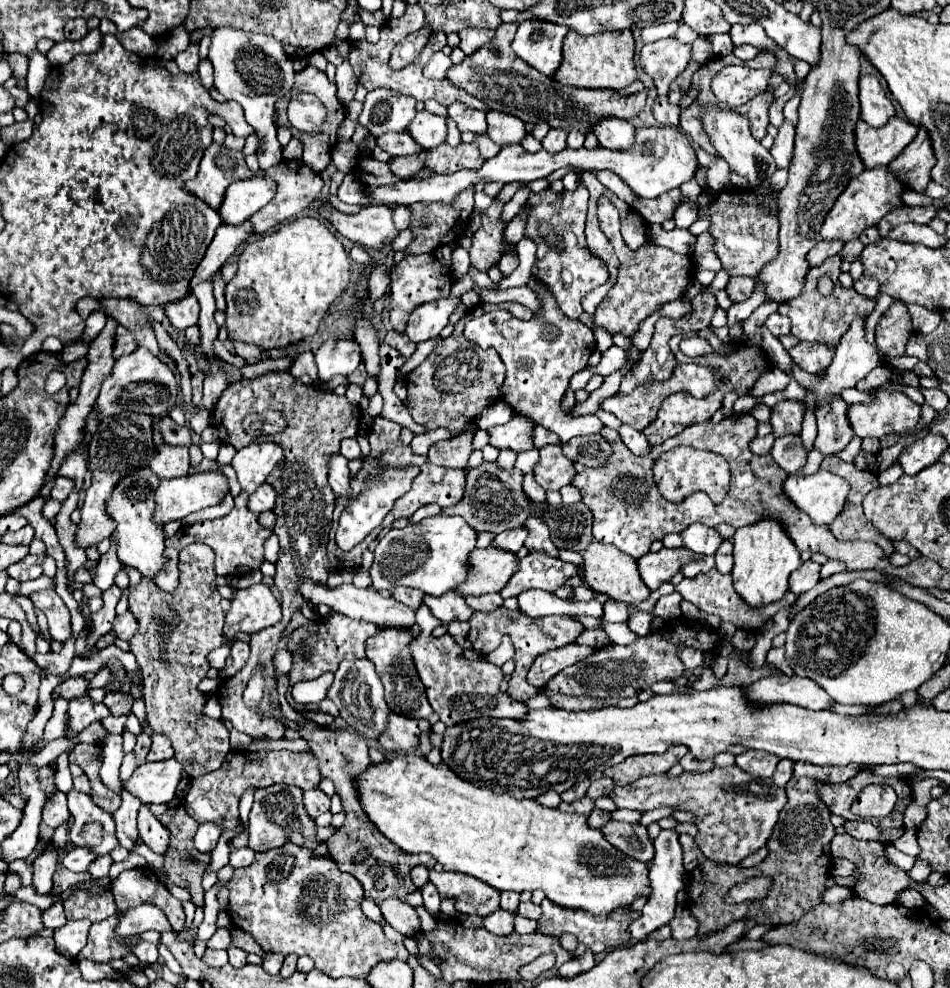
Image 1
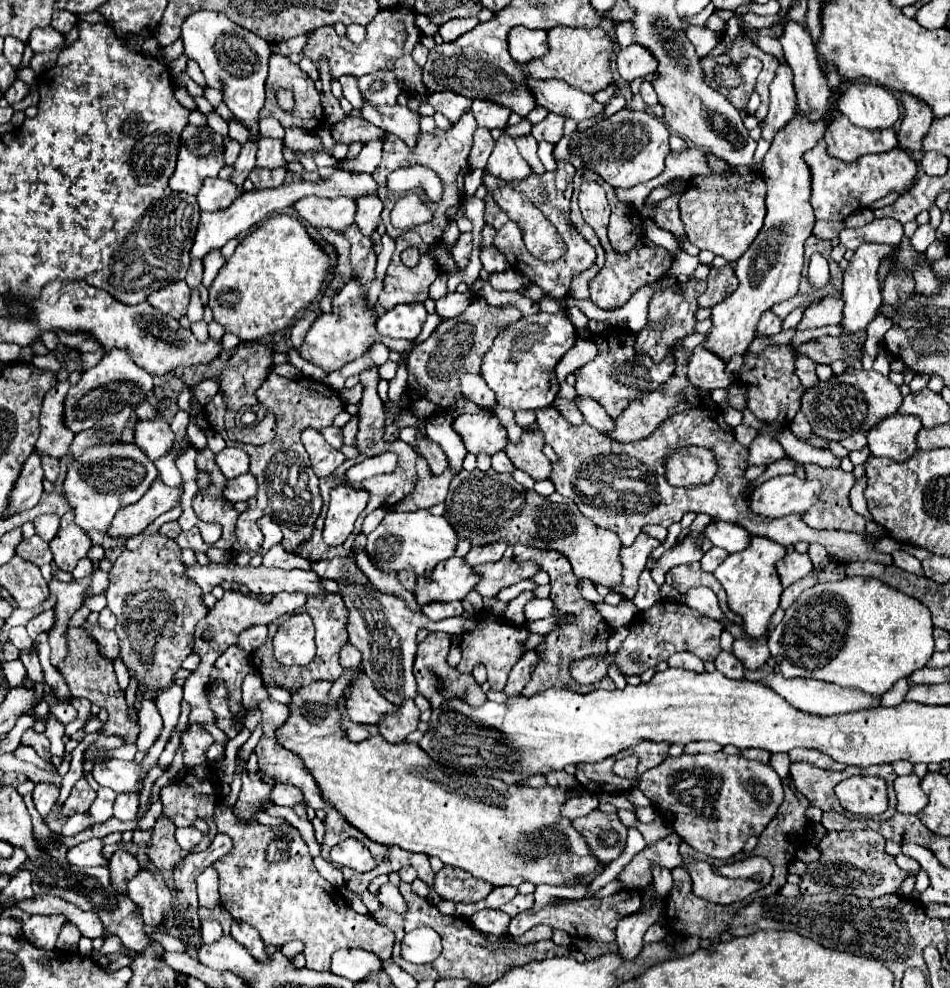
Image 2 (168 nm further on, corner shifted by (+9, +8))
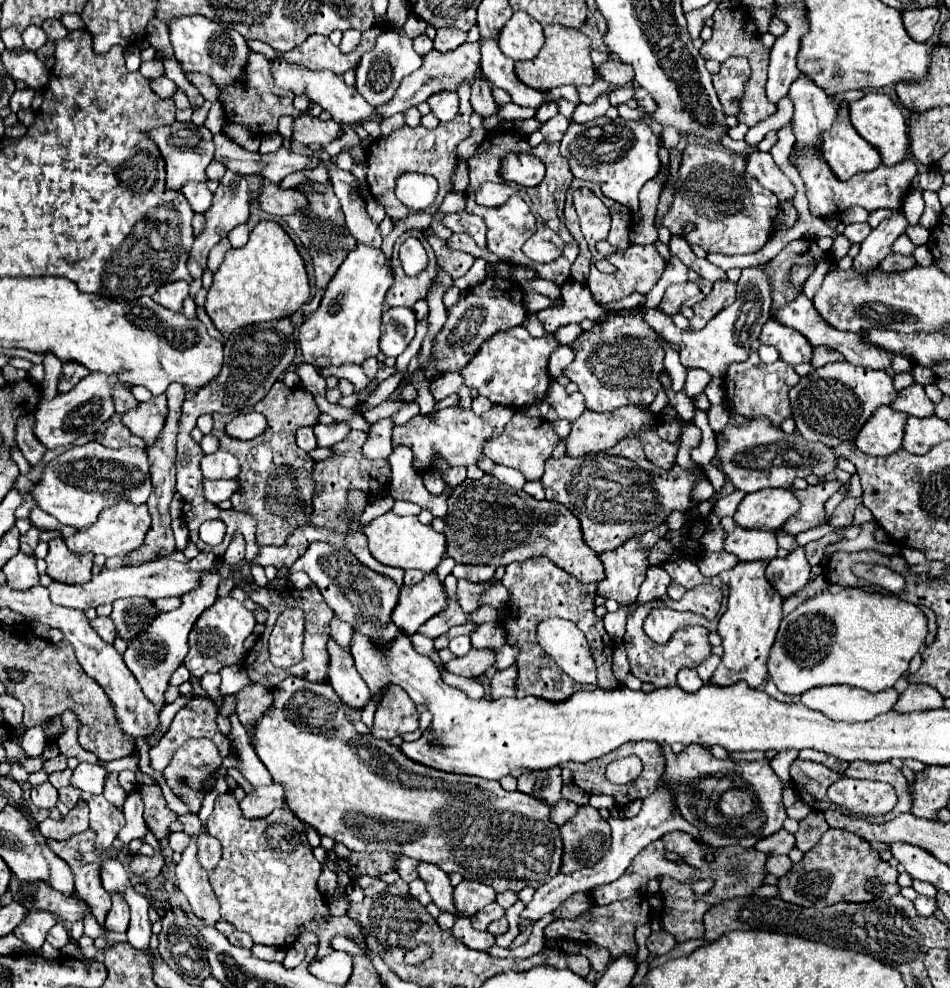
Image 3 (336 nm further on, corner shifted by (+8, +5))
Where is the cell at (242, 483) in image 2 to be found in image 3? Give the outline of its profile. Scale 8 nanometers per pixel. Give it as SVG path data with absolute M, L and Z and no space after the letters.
M205 479L203 487L205 487L205 497L217 505L225 499L231 499L231 495L239 491L239 481L237 479L231 479L231 481L209 481L209 479Z

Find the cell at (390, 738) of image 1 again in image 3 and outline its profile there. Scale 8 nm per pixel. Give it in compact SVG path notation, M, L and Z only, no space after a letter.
M329 639L329 655L331 655L329 669L331 687L351 711L361 713L365 705L371 701L371 691L365 685L363 677L359 677L351 653L347 653L333 639Z

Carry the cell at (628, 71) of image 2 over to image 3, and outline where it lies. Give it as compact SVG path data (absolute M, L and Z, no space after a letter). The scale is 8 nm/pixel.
M609 59L603 65L597 67L597 73L601 73L613 87L625 87L627 83L633 81L633 69L631 65L623 65L623 61Z

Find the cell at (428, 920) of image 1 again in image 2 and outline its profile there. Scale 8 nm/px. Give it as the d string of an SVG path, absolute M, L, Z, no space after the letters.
M386 882L384 886L378 888L376 896L378 896L378 900L380 900L386 908L390 908L392 912L396 912L396 914L404 914L404 912L406 912L404 898L402 898L402 894L398 892L398 888L396 888L394 884Z

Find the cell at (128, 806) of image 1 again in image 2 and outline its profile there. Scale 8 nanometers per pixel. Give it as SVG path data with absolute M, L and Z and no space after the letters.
M116 852L110 858L110 882L118 894L128 896L124 884L128 882L128 878L134 878L136 872L140 872L140 864L128 852Z

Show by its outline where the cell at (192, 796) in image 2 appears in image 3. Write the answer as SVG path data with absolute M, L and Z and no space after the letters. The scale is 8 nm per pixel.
M139 785L145 803L145 823L151 827L159 841L169 837L169 825L177 819L177 815L169 809L163 791L159 785Z

